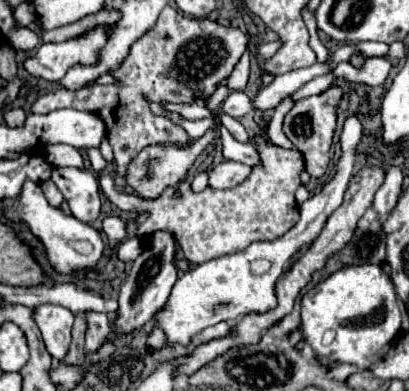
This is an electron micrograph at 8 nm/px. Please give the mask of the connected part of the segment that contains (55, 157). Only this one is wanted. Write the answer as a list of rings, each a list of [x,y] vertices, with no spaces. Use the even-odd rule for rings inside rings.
[[[45,144],[43,148],[45,148],[45,160],[49,160],[49,164],[53,164],[53,166],[75,166],[75,168],[85,166],[79,150],[73,146]]]

